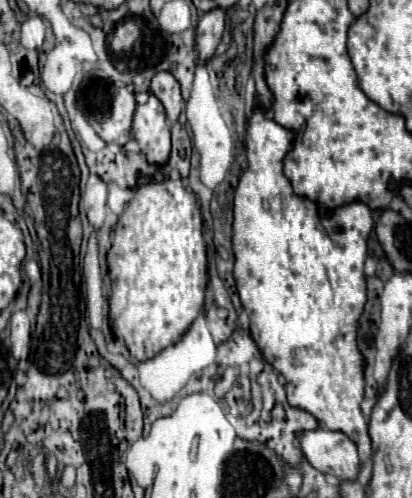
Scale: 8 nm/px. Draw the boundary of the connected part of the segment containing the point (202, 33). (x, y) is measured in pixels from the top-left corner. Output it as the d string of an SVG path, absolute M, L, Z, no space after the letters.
M213 8L209 12L203 12L197 22L197 50L199 50L199 62L207 62L217 44L221 42L225 28L225 10Z

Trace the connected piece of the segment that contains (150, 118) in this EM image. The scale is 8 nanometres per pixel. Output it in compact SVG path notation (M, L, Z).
M153 94L145 104L137 104L133 116L133 138L139 142L149 164L165 164L171 150L169 122L163 104Z

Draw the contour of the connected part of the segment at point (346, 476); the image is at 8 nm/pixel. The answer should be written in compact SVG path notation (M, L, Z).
M315 428L299 432L297 442L307 462L323 474L339 480L355 480L359 474L359 458L355 444L343 432Z

